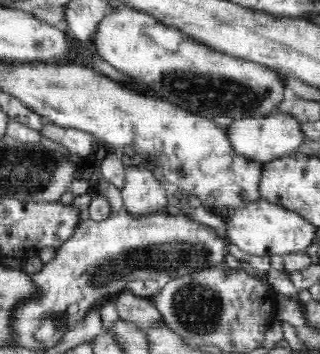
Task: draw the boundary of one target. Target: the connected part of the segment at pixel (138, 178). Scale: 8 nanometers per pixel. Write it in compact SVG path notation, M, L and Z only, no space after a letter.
M147 165L127 167L121 189L124 207L135 217L159 213L168 205L168 186L156 178L156 170Z

